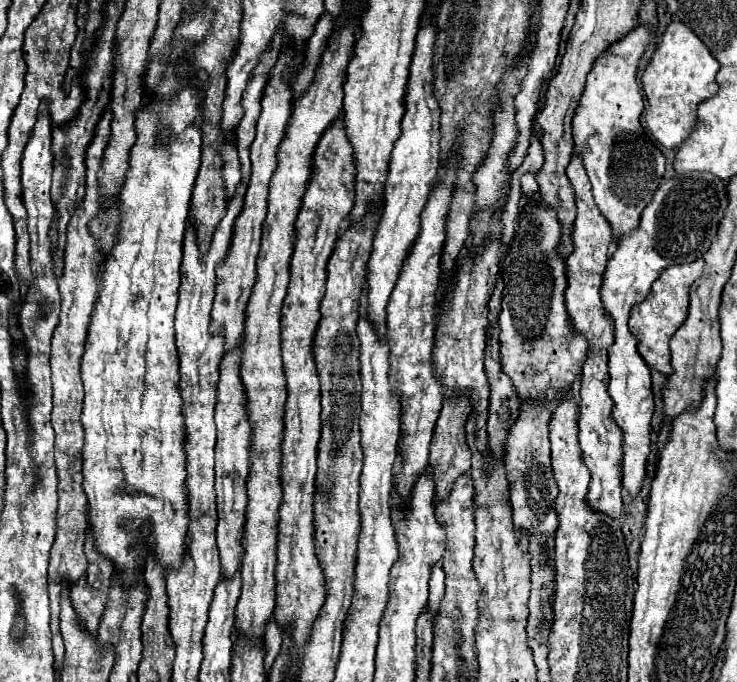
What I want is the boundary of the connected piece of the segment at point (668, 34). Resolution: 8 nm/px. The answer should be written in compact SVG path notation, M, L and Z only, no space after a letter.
M671 22L667 26L667 30L665 30L655 54L651 56L651 62L649 62L643 78L641 78L645 96L649 102L649 106L645 110L645 122L657 142L661 142L665 148L677 148L691 134L695 120L697 120L697 104L703 102L705 98L711 98L717 92L715 74L719 72L719 68L721 68L719 62L711 56L707 46L685 24Z

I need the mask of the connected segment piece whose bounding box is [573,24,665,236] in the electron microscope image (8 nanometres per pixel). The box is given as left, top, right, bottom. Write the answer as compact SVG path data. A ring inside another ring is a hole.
M637 24L595 60L577 114L573 116L575 154L585 162L587 176L593 184L595 204L609 220L613 234L619 236L637 228L641 210L649 204L665 172L665 156L645 136L639 124L645 106L637 84L637 70L649 46L649 38L651 32L647 24Z

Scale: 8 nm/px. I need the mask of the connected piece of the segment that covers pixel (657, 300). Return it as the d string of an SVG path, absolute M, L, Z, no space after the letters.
M697 260L697 262L685 264L685 266L671 266L669 270L663 270L661 278L657 278L657 282L653 284L649 296L641 304L635 304L631 310L629 330L639 340L639 344L637 344L639 354L643 356L643 360L647 362L649 368L653 368L665 376L673 374L669 338L677 332L677 328L681 328L681 324L687 318L689 290L691 290L691 284L701 278L703 266L705 266L705 262Z

